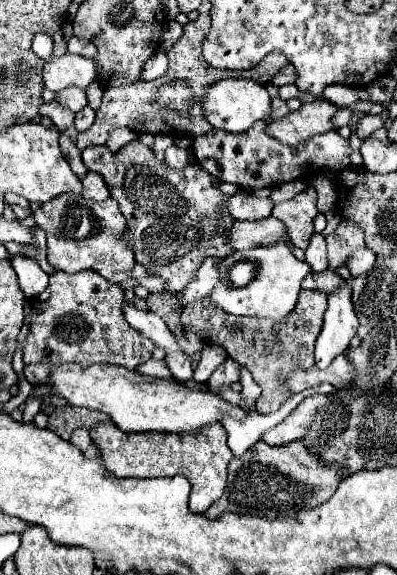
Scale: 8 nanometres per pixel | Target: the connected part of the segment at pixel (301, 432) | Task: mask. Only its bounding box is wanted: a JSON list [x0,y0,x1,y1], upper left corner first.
[261,394,329,446]

